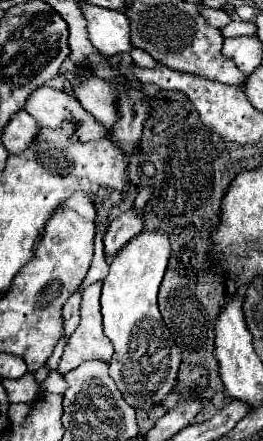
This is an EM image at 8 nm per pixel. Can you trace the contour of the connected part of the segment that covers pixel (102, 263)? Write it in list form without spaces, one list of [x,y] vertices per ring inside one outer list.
[[[98,230],[98,236],[94,238],[94,256],[86,278],[80,286],[81,290],[95,282],[103,281],[108,274],[109,264],[106,262],[104,248],[102,248],[102,236],[104,234]]]

